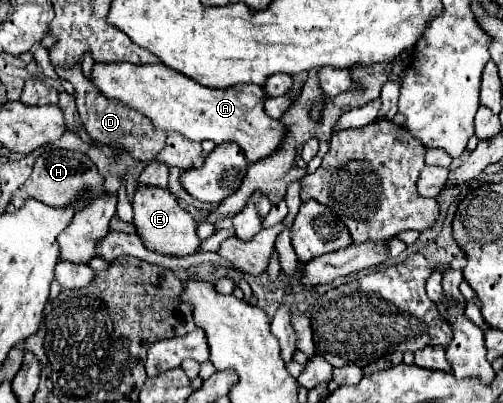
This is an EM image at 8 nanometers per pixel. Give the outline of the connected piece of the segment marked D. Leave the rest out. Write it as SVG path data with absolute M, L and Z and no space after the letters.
M74 64L74 66L68 66L68 68L60 68L56 70L58 76L62 80L68 80L72 86L74 86L74 100L76 100L76 106L78 106L78 114L80 114L80 120L84 124L84 128L88 130L90 138L94 142L100 142L100 144L108 144L108 146L120 146L124 148L132 158L136 160L142 160L142 162L150 162L156 158L156 154L164 148L164 138L166 138L166 132L164 130L158 130L152 126L152 122L136 112L134 108L122 104L122 102L116 102L116 100L110 100L110 98L104 98L96 86L82 74L80 70L80 64Z

